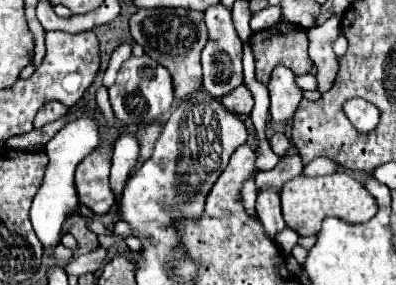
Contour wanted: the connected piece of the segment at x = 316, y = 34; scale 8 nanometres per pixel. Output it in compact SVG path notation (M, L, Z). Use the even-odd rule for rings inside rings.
M339 20L337 24L323 24L323 26L317 26L315 30L307 30L307 34L311 44L309 54L317 68L317 90L323 94L331 90L339 70L337 56L333 54L333 48L331 48L333 38L339 34Z

